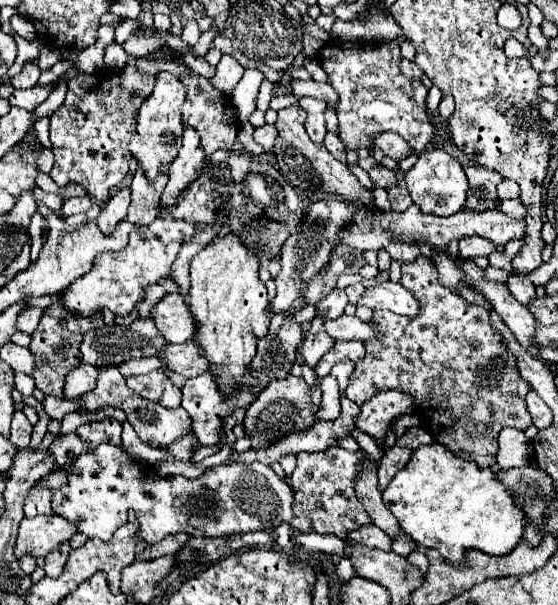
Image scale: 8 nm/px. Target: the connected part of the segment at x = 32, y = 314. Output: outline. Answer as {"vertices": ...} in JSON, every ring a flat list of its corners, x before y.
{"vertices":[[27,308,27,310,19,316,19,320,17,320,17,328,19,328,21,332,33,334,33,330,35,330,37,324,39,324,41,314,43,314,43,308]]}

